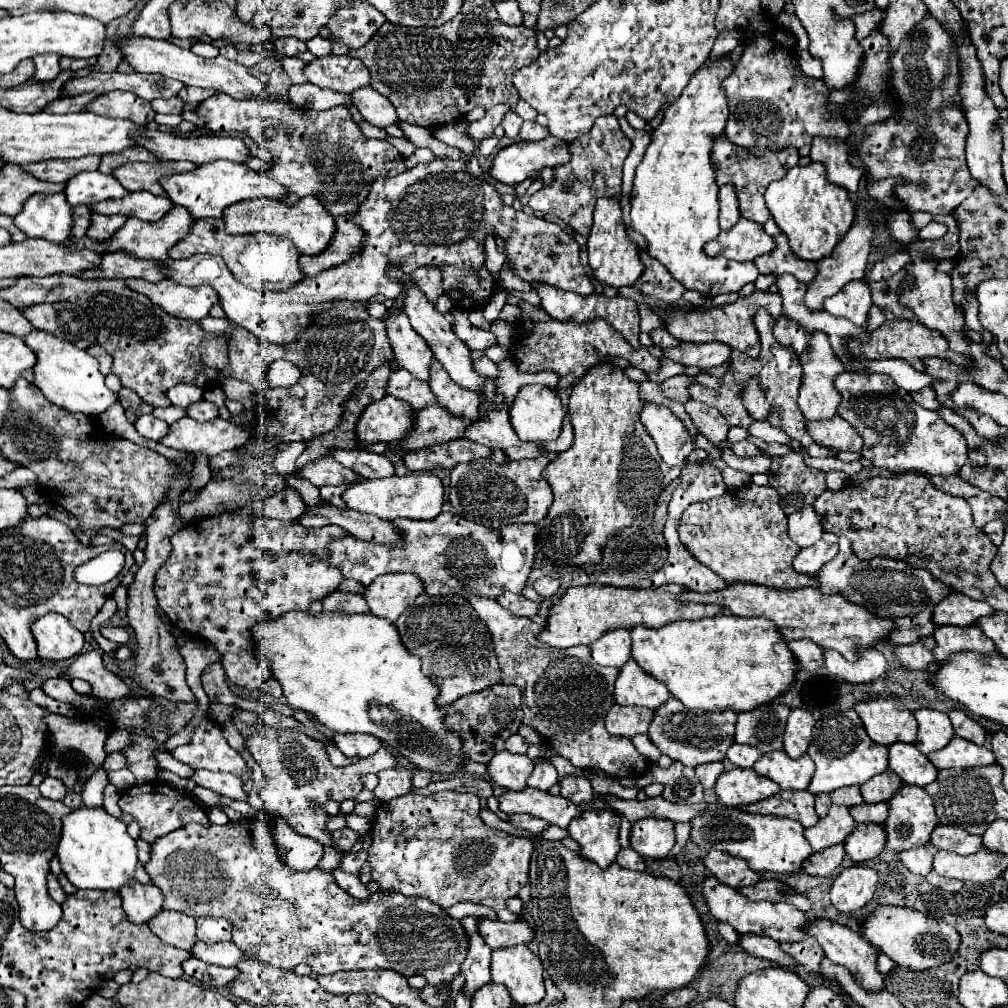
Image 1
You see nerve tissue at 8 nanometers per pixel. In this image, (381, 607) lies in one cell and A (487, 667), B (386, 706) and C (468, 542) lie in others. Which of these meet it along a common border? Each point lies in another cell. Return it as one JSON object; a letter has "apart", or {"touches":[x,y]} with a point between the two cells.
{"A":{"touches":[408,606]},"B":{"touches":[381,616]},"C":{"touches":[399,572]}}

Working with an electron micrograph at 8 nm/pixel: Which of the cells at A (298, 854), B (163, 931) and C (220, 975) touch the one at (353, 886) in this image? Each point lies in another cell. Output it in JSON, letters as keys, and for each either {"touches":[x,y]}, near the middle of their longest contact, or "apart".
{"A":"apart","B":"apart","C":"apart"}

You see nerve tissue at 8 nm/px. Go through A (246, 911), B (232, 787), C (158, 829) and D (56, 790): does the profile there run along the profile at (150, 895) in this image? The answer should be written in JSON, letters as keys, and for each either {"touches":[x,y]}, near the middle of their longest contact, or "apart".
{"A":{"touches":[161,892]},"B":"apart","C":"apart","D":"apart"}

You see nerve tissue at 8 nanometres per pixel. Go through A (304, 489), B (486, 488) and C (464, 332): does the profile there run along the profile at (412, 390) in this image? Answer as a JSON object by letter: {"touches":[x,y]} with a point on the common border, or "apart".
{"A":"apart","B":"apart","C":"apart"}

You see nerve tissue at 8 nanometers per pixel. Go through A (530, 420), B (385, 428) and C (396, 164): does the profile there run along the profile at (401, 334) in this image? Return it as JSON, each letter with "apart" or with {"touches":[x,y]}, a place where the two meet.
{"A":"apart","B":"apart","C":"apart"}

